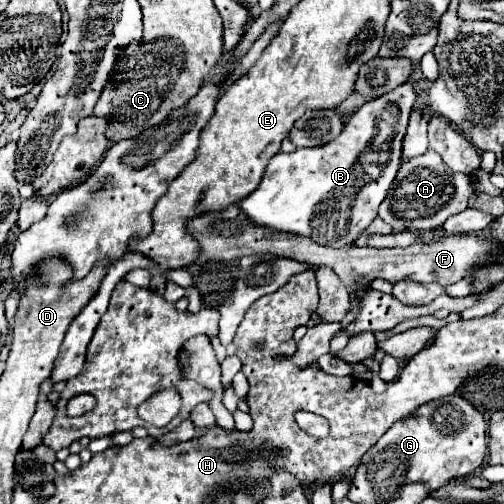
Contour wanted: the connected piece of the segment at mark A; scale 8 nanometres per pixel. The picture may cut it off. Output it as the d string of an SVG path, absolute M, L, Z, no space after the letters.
M431 149L415 157L413 161L407 161L399 167L397 177L385 197L385 201L379 205L379 217L393 227L393 231L429 231L443 225L443 221L449 215L457 215L467 207L467 199L473 193L473 183L463 173L453 173L437 153Z

